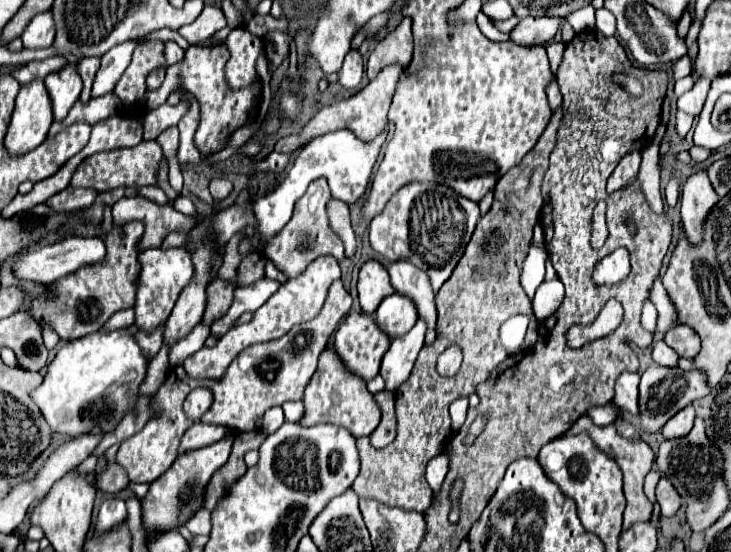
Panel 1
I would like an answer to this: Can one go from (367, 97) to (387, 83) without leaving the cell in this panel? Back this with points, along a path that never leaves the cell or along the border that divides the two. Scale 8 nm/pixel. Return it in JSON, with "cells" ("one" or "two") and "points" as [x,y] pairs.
{"cells":"one","points":[[377,87]]}

